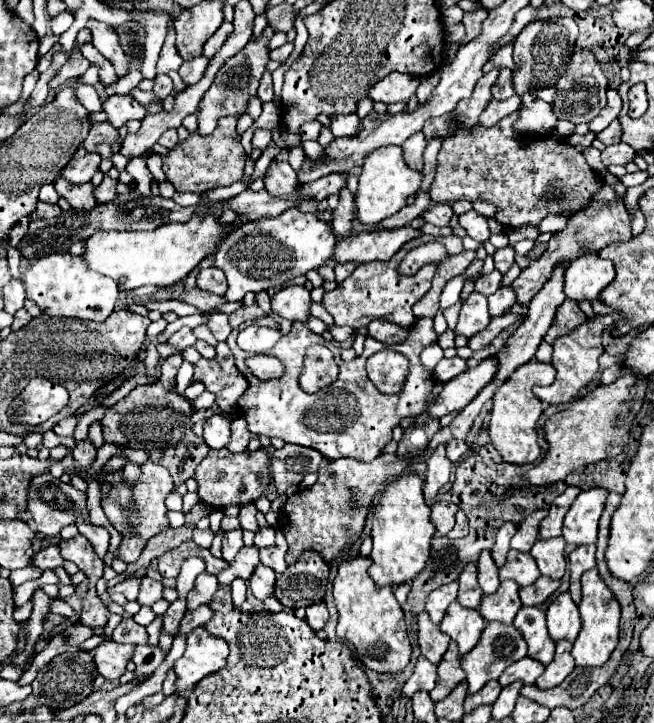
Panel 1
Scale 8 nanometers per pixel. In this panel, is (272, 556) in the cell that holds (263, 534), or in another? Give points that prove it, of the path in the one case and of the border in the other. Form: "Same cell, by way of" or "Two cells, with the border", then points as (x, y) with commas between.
Two cells, with the border (259, 549), (263, 549), (272, 545), (272, 543), (275, 541), (275, 528)

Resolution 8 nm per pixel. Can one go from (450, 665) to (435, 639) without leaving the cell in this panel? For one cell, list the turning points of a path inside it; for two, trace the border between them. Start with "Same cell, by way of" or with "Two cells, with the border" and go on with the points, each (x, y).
Two cells, with the border (437, 666), (438, 663), (440, 663), (440, 661), (442, 660), (444, 653), (446, 653), (446, 651), (448, 650), (451, 640)

